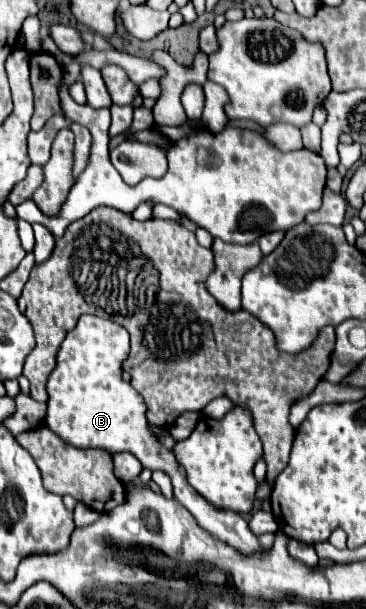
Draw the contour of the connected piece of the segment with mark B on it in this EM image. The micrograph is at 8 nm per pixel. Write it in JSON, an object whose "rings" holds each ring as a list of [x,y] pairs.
{"rings":[[[94,315],[80,317],[78,325],[62,341],[56,367],[46,383],[48,409],[44,427],[74,447],[98,447],[110,451],[112,455],[120,451],[136,455],[144,467],[152,471],[160,469],[170,475],[174,485],[174,499],[194,515],[202,529],[242,553],[254,553],[262,549],[240,513],[220,509],[208,503],[208,499],[204,499],[200,493],[192,491],[192,485],[186,479],[186,471],[180,467],[174,453],[164,449],[154,437],[146,419],[146,403],[142,395],[122,379],[122,365],[128,359],[128,351],[128,331],[124,327]]]}

